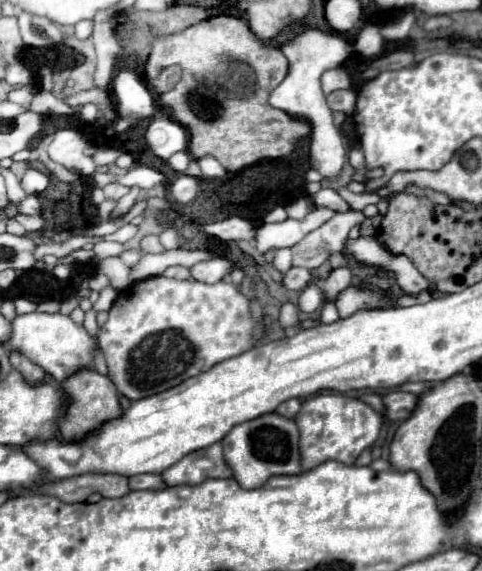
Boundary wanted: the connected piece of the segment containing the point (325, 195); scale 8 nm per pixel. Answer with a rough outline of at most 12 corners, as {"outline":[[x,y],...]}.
{"outline":[[333,188],[311,194],[317,206],[347,212],[349,204]]}

